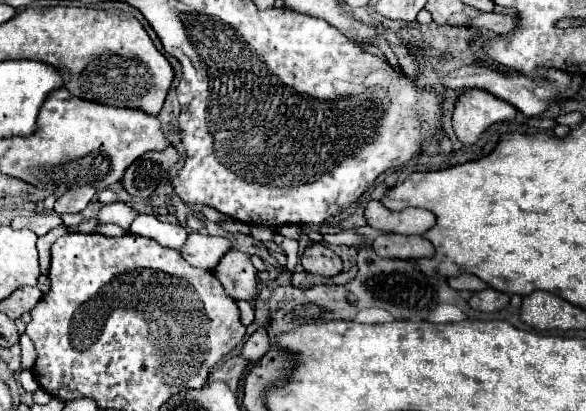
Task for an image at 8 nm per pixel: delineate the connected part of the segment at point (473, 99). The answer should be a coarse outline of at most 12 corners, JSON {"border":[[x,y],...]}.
{"border":[[465,90],[453,130],[471,146],[517,110],[483,90]]}

